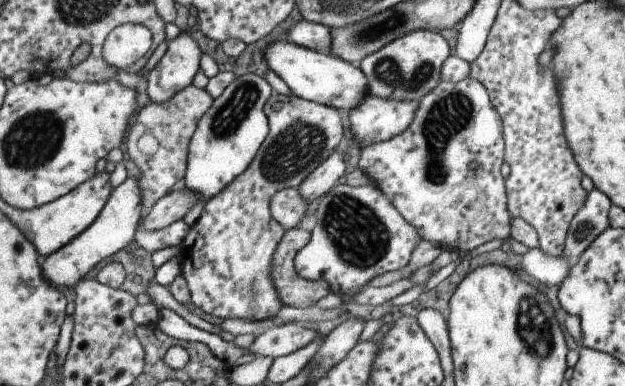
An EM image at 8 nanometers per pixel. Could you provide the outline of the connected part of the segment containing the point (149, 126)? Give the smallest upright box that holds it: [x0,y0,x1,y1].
[124,84,212,219]

